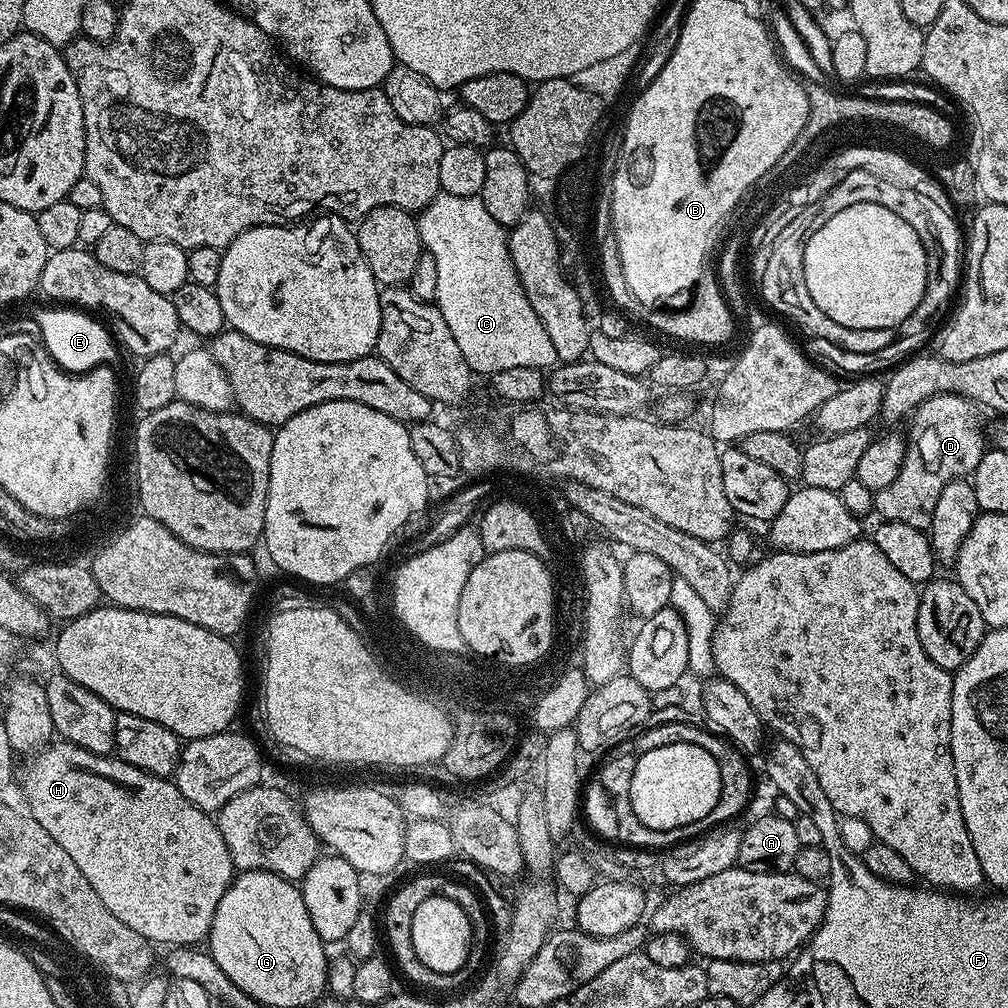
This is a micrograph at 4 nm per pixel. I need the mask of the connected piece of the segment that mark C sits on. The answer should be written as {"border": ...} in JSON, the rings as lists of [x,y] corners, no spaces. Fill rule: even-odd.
{"border":[[[440,191],[428,203],[427,207],[417,215],[416,225],[418,226],[421,245],[434,258],[434,266],[438,266],[438,294],[434,303],[439,308],[442,318],[446,318],[446,326],[450,326],[450,334],[454,334],[454,342],[458,342],[458,350],[462,350],[462,358],[471,366],[473,373],[480,374],[480,372],[485,372],[485,374],[491,374],[493,372],[513,369],[514,367],[534,367],[541,370],[551,369],[557,363],[556,351],[554,350],[554,345],[550,342],[550,334],[546,334],[538,314],[534,314],[534,310],[522,290],[522,282],[518,278],[518,274],[514,270],[514,262],[510,258],[508,232],[505,225],[498,223],[490,215],[490,210],[486,210],[486,206],[480,201],[480,197],[446,194]]]}

